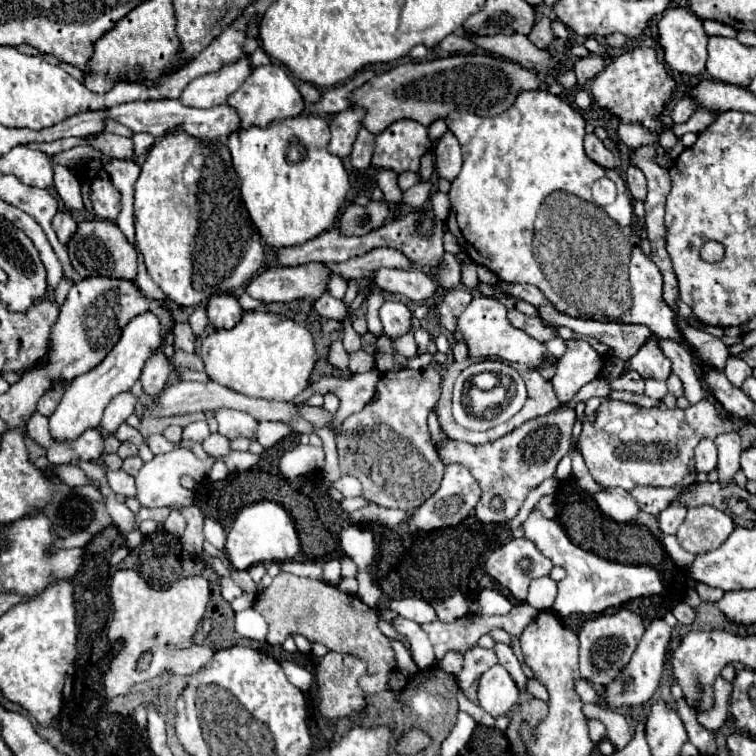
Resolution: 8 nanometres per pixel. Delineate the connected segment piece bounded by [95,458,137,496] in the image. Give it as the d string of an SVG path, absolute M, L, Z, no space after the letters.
M99 458L99 460L95 460L95 462L97 462L97 464L101 464L101 466L105 468L105 472L107 472L107 480L109 480L109 486L111 486L111 490L113 490L115 494L123 494L123 496L135 496L135 494L137 494L133 476L125 474L123 470L111 472L111 470L103 464L103 460L101 460L101 458Z

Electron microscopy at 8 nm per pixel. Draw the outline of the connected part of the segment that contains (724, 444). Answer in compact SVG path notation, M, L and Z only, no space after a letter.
M737 432L721 434L715 438L715 446L719 450L719 482L721 486L729 486L739 470L739 456L741 456L741 438Z

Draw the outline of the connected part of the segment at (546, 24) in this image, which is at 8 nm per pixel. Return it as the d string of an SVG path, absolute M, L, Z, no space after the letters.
M543 18L539 22L535 22L531 34L529 34L529 40L539 46L539 48L547 48L551 42L553 42L553 30L551 30L551 20L549 18Z

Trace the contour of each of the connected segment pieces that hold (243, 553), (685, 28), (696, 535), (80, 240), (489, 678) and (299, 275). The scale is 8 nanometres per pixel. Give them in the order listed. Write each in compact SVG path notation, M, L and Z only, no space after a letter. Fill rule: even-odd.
M261 500L239 510L231 526L231 532L227 534L225 550L229 554L229 562L233 564L233 568L247 570L251 568L251 564L259 564L259 562L287 562L301 548L299 548L299 538L289 512L281 504Z
M667 8L663 12L663 18L657 24L659 28L659 44L663 48L663 60L665 64L679 72L679 74L701 74L705 72L705 60L707 60L707 32L703 28L703 20L695 16L689 8Z
M711 506L691 508L687 518L677 530L677 540L683 550L691 554L703 554L707 550L719 548L731 534L735 524L727 514Z
M83 220L77 226L77 232L67 242L69 260L75 272L81 278L89 276L109 276L109 278L125 278L135 280L137 276L137 252L127 242L125 234L117 228L115 222L109 220Z
M499 664L479 678L479 706L493 718L507 716L519 704L519 688Z
M319 262L303 266L273 266L255 276L245 292L265 304L293 302L297 298L317 300L327 290L327 280L329 270Z

